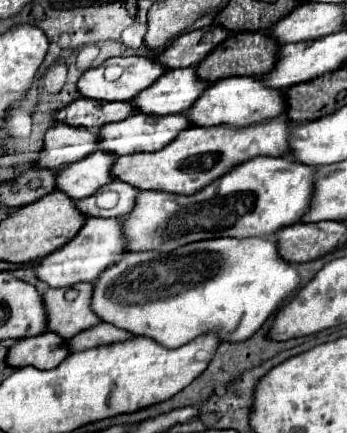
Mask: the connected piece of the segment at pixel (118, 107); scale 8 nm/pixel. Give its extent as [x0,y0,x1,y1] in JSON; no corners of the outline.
[54,97,136,129]

